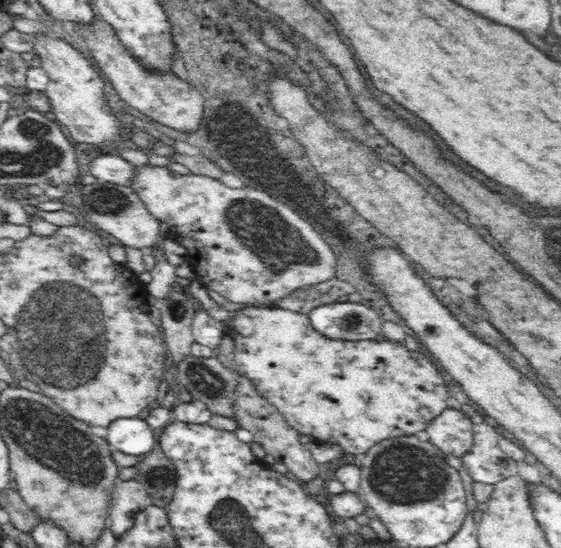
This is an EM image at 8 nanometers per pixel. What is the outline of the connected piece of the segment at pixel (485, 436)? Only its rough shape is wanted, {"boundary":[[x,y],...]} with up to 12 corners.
{"boundary":[[475,424],[475,446],[461,456],[475,482],[517,474],[497,426]]}

